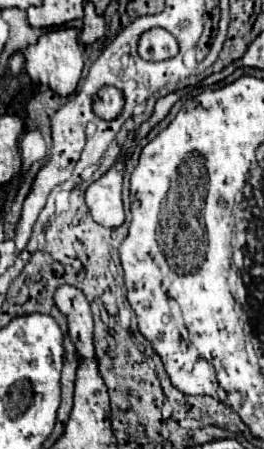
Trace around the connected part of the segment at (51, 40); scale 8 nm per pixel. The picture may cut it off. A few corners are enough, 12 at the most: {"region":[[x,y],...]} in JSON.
{"region":[[73,27],[47,31],[25,49],[35,83],[75,91],[83,59]]}

